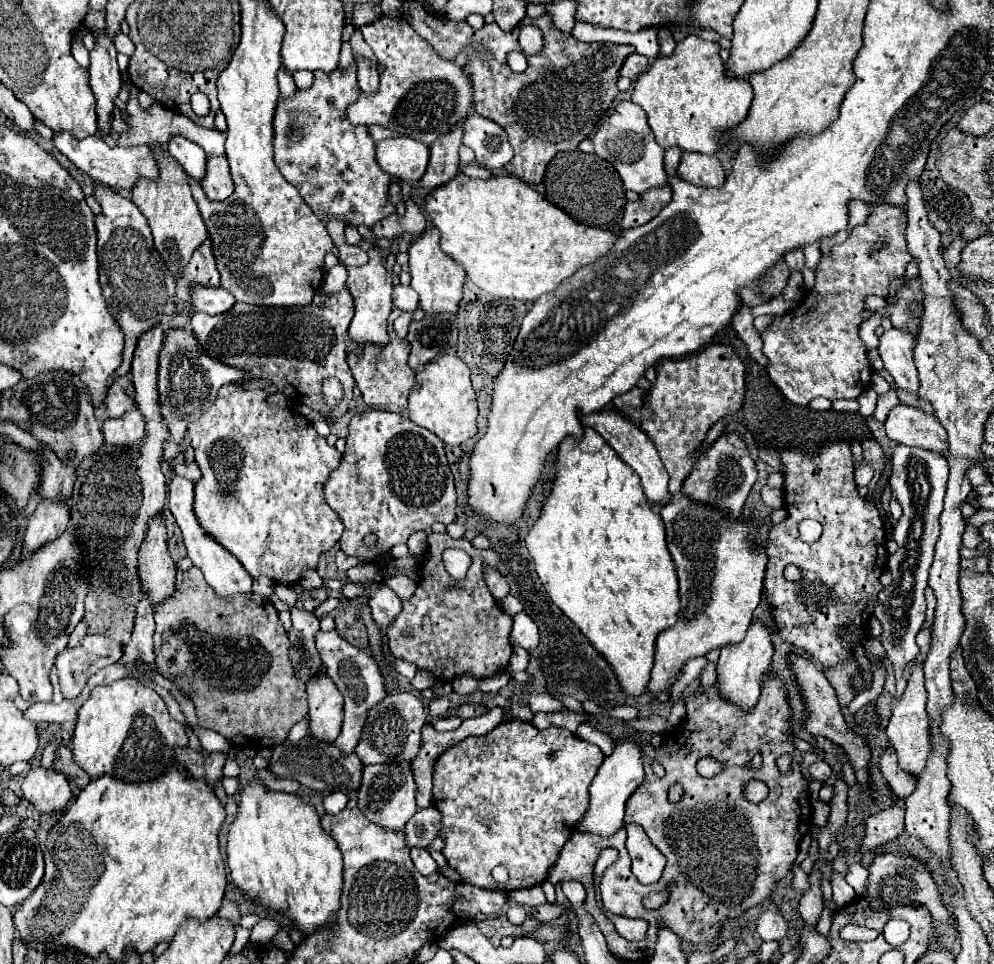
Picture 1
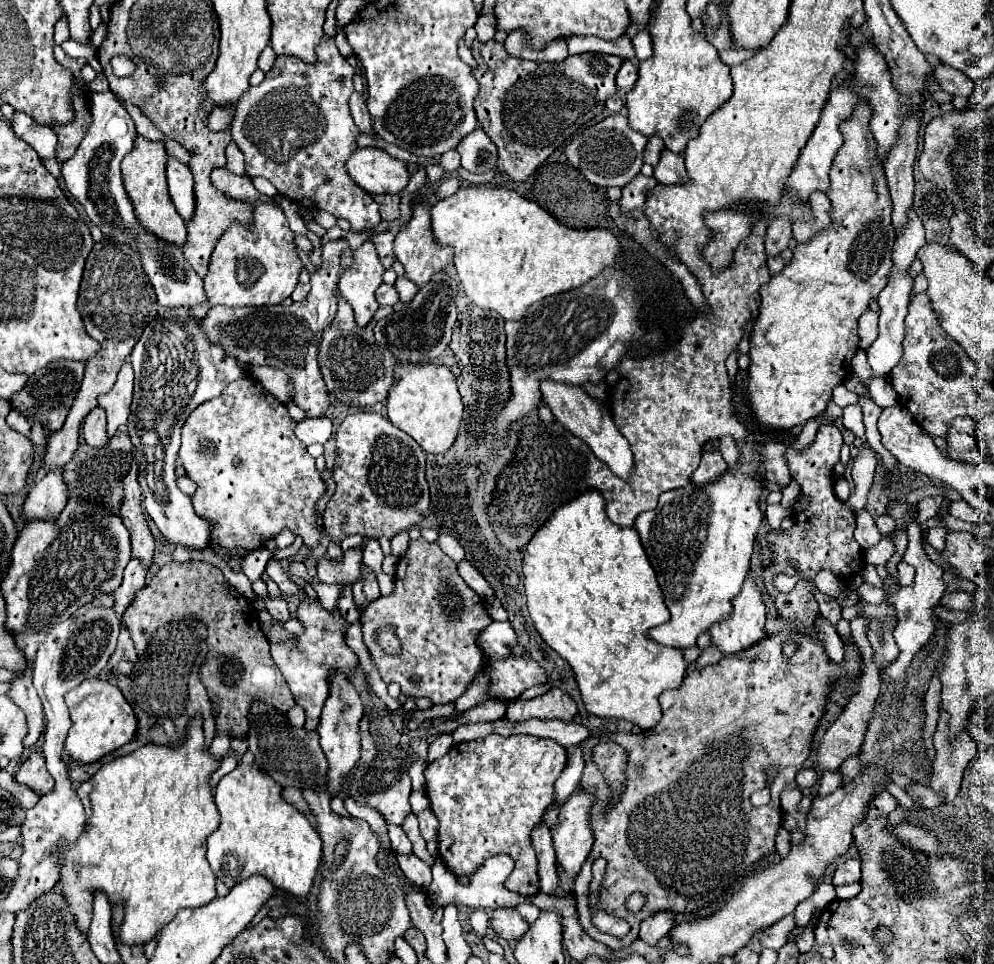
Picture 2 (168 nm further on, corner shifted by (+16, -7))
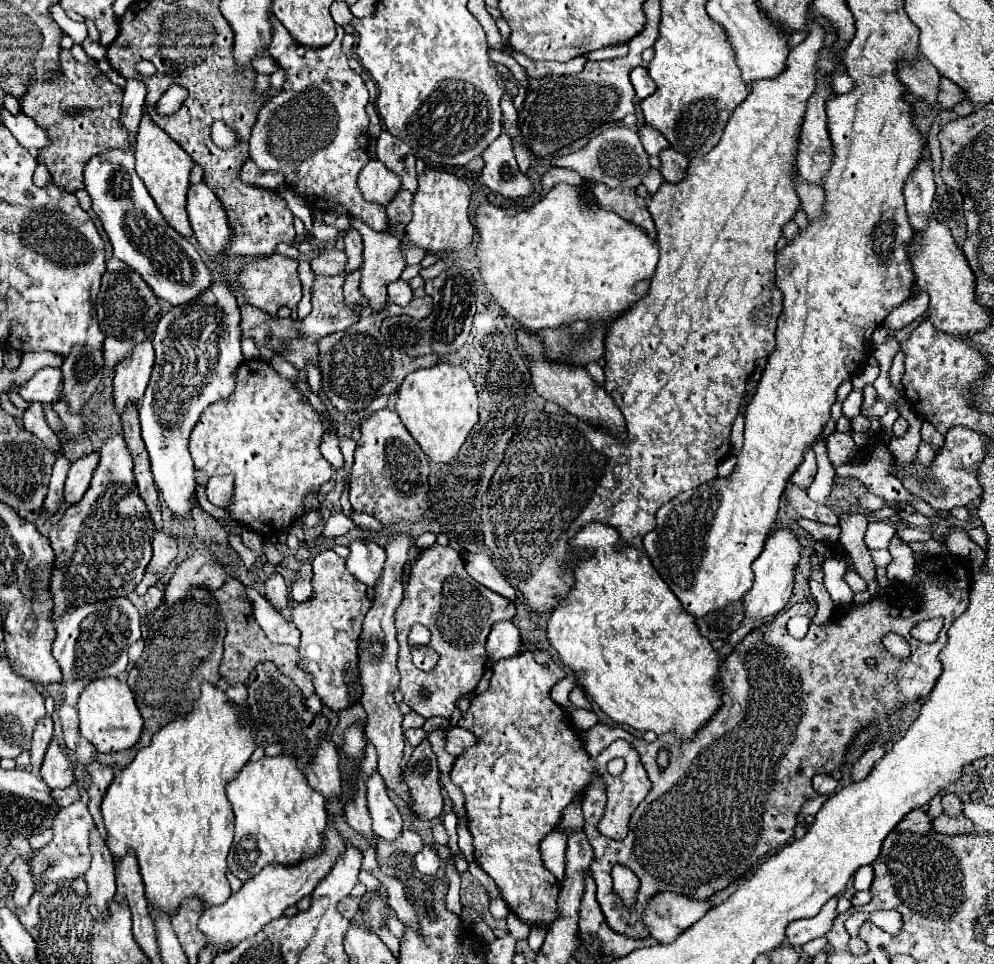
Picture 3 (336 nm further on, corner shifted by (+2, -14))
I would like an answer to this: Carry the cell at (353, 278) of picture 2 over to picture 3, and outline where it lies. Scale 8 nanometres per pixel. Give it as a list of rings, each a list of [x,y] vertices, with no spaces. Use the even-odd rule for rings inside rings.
[[[352,218],[350,220],[352,228],[356,228],[362,234],[364,240],[364,262],[362,262],[362,294],[368,298],[370,306],[378,312],[384,308],[388,294],[386,294],[386,286],[394,280],[400,278],[402,270],[406,268],[406,260],[402,256],[402,240],[390,232],[376,232],[372,230],[366,222]]]

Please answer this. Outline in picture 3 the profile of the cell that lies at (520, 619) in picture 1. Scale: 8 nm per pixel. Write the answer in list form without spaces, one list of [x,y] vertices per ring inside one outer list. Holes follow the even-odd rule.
[[[498,622],[492,626],[492,632],[486,642],[486,650],[490,652],[490,660],[496,662],[500,658],[514,656],[520,646],[518,628],[512,622]]]

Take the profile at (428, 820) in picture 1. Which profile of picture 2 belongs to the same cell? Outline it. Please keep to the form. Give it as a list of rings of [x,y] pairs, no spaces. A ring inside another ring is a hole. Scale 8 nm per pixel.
[[[426,809],[426,811],[420,811],[416,817],[420,821],[420,835],[424,837],[424,841],[436,841],[436,835],[438,835],[436,815],[430,809]]]

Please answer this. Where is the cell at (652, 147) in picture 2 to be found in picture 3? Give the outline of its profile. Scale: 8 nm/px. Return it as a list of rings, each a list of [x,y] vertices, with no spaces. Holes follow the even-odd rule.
[[[642,122],[642,124],[638,126],[638,134],[640,134],[640,140],[642,140],[644,150],[646,150],[650,156],[658,156],[658,152],[660,152],[662,148],[668,148],[668,146],[670,146],[668,140],[666,140],[656,128],[652,128],[652,126],[646,124],[646,122]]]

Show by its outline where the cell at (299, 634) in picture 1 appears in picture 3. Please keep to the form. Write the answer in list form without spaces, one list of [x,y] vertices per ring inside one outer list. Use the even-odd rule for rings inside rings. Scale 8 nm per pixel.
[[[280,572],[270,574],[266,578],[264,586],[266,586],[266,598],[268,598],[268,602],[272,606],[276,606],[276,608],[286,608],[288,606],[290,590],[288,590],[288,586],[286,586],[286,582],[284,582],[284,578],[282,578]]]

